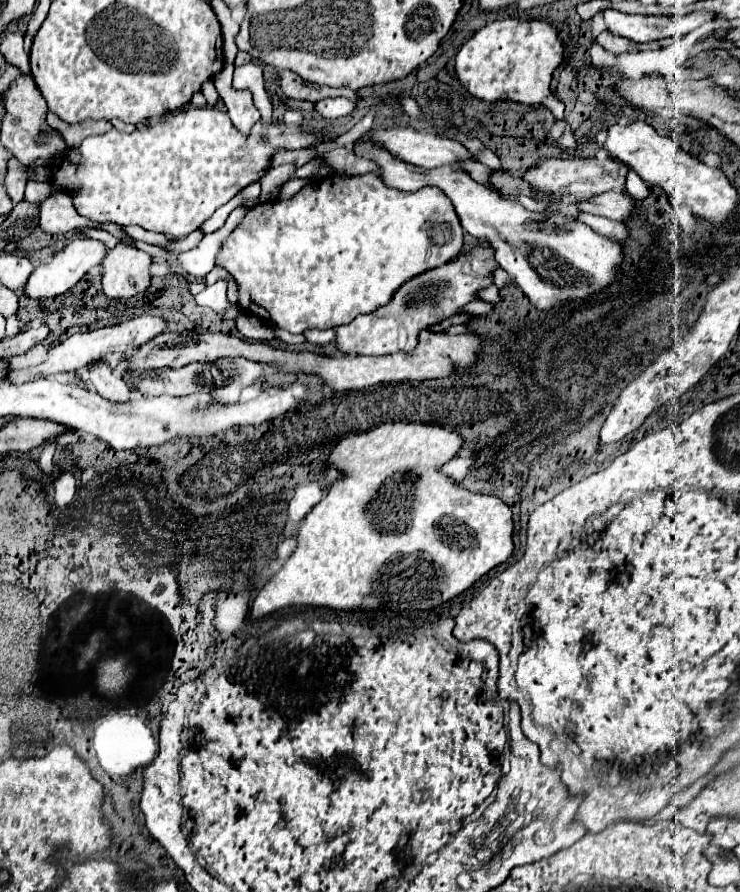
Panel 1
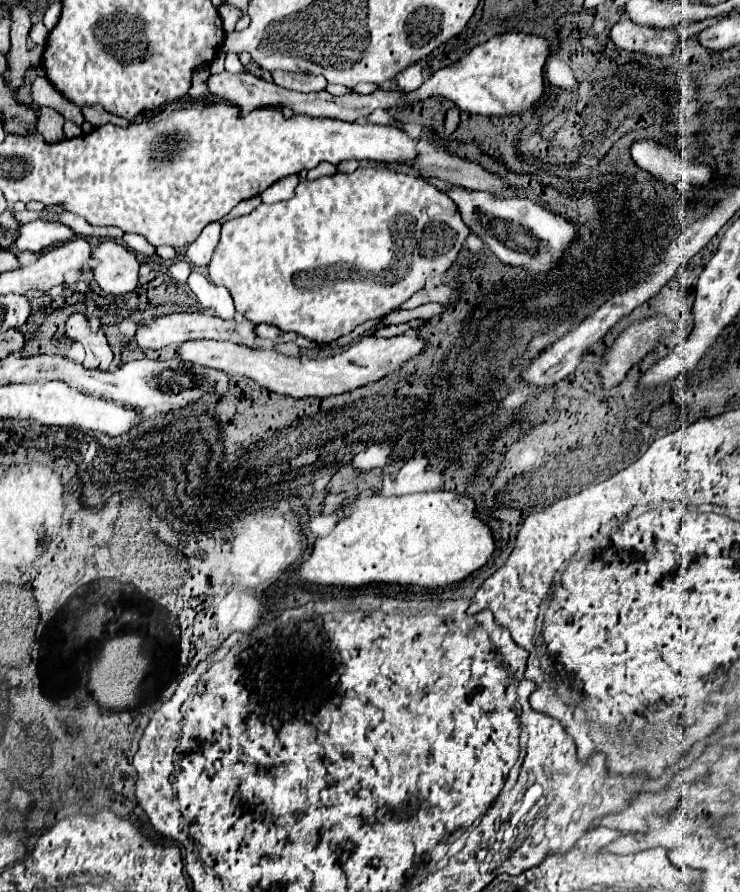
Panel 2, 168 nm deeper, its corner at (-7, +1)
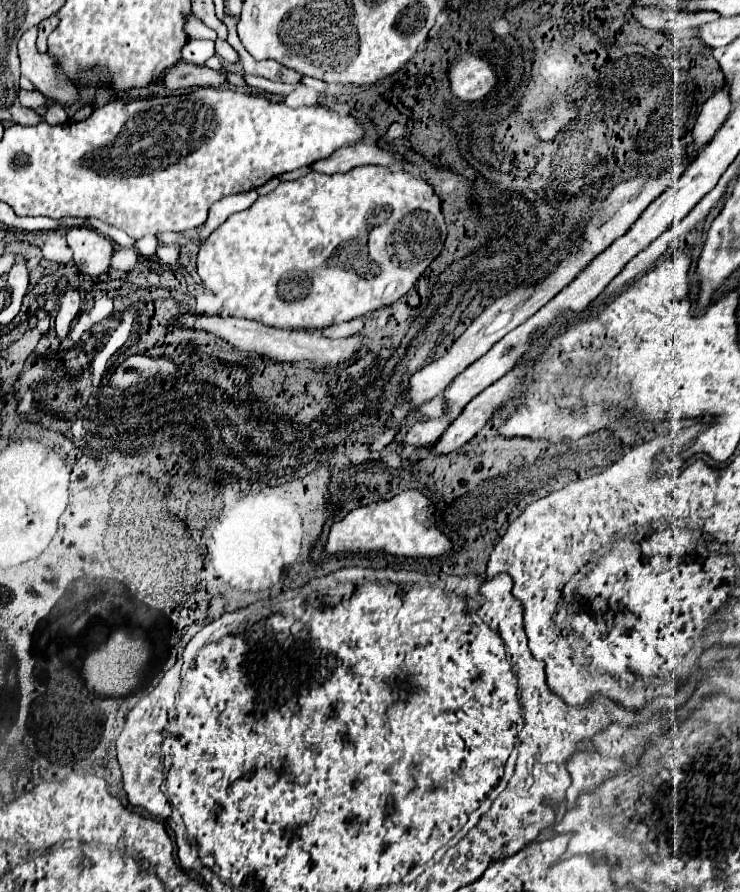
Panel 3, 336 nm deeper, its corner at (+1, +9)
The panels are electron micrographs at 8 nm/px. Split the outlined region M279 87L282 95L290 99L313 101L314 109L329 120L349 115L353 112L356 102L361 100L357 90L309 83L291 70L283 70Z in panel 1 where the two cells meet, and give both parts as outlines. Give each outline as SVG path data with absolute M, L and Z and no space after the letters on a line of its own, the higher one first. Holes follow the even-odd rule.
M283 70L280 75L279 87L282 90L282 95L294 100L300 99L303 101L313 101L314 103L336 97L345 97L354 102L361 100L357 90L309 83L309 81L305 81L305 79L302 79L301 76L291 70Z
M345 97L323 99L315 104L315 110L329 120L344 117L353 112L356 102Z

